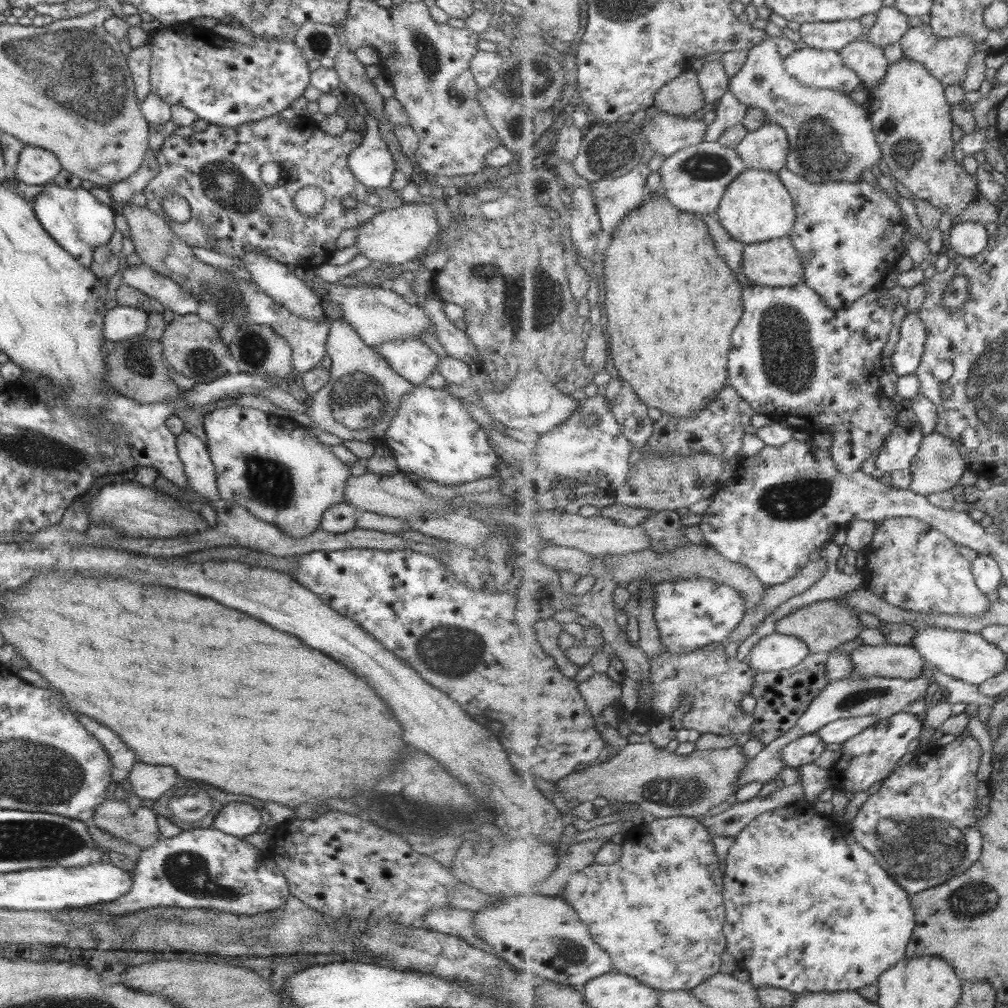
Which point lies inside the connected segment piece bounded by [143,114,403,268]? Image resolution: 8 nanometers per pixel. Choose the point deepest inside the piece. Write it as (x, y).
(232, 211)

